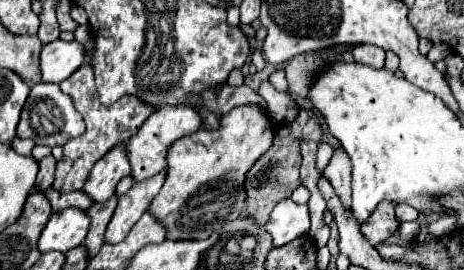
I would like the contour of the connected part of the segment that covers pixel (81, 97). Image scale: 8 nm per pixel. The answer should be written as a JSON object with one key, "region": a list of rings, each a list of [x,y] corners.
{"region":[[[82,65],[74,75],[70,75],[70,79],[60,83],[60,89],[62,89],[62,93],[72,97],[76,111],[82,115],[82,119],[86,123],[86,133],[78,139],[70,139],[64,145],[64,155],[56,165],[56,177],[54,177],[54,183],[52,183],[52,187],[56,191],[72,193],[72,191],[82,189],[82,183],[86,183],[86,175],[90,173],[90,167],[98,159],[102,159],[112,147],[122,145],[132,135],[136,135],[136,131],[140,129],[140,125],[146,121],[146,117],[152,111],[150,111],[150,107],[142,107],[142,103],[138,103],[138,99],[130,99],[130,97],[122,97],[116,105],[104,107],[98,101],[92,65]]]}

